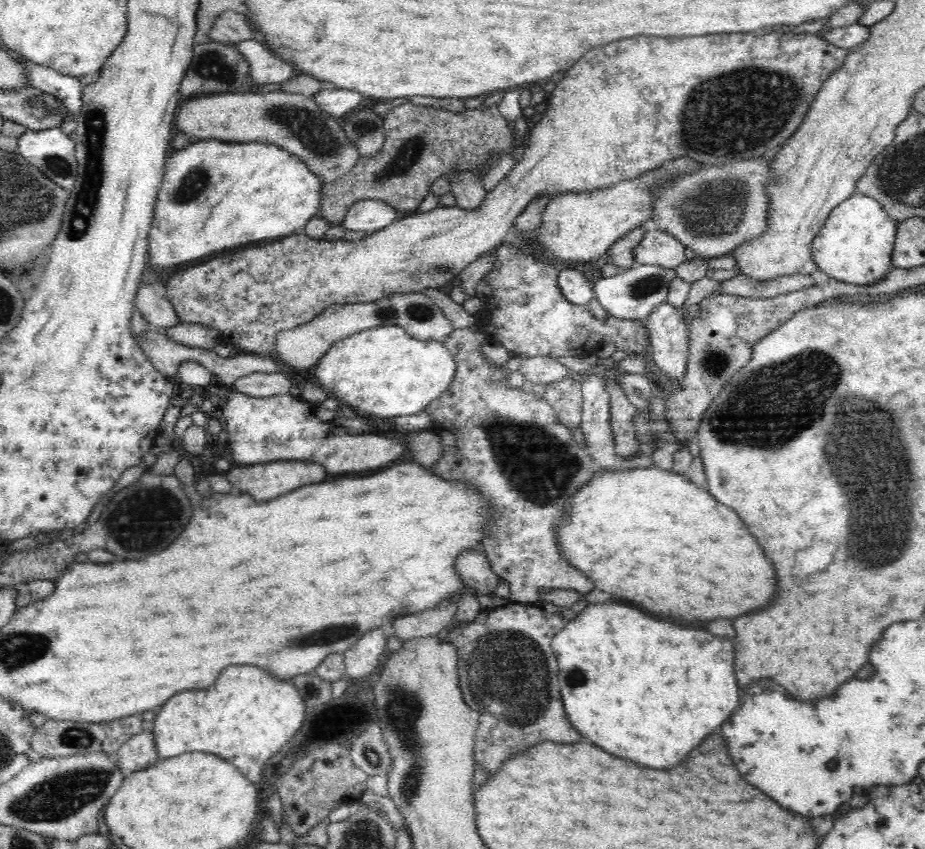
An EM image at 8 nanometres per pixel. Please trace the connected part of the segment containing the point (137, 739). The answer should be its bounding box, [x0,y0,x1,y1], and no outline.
[113,728,160,778]

